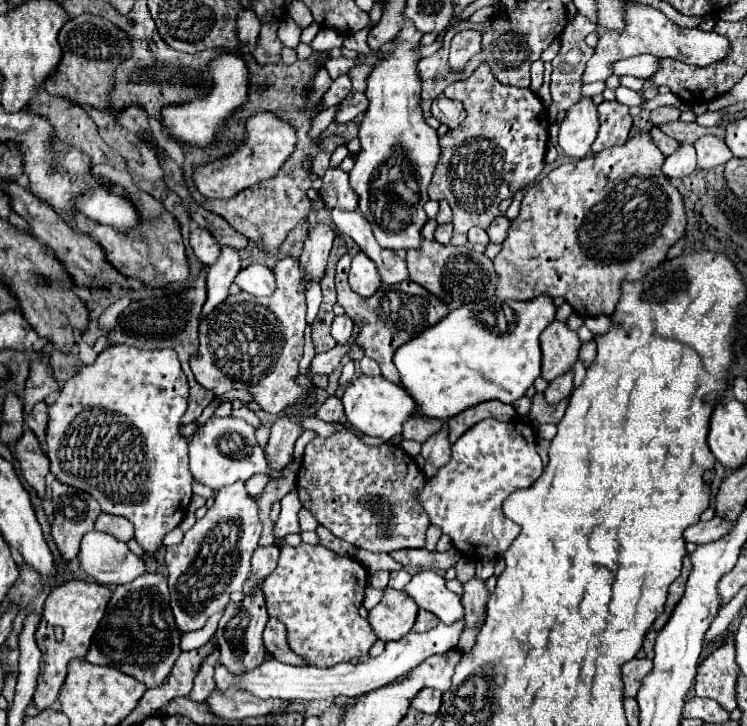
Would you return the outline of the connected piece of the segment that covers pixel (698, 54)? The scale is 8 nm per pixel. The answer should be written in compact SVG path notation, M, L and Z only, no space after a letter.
M625 2L625 12L627 12L627 28L623 32L605 32L599 38L595 54L591 56L583 72L583 82L607 80L613 74L613 64L617 60L639 56L639 54L653 54L657 58L673 58L685 64L695 64L695 66L709 66L723 60L731 52L731 44L725 36L717 32L703 32L699 28L691 28L691 30L679 28L663 12L655 8Z

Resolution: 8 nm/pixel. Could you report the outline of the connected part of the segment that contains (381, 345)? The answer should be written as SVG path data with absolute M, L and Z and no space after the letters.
M343 256L337 264L337 276L335 276L337 302L345 308L347 316L361 322L361 332L357 336L357 344L363 346L365 356L373 358L381 366L381 372L389 382L401 384L399 382L399 372L397 372L397 368L393 366L393 360L391 360L395 350L401 344L405 344L407 340L411 340L413 336L417 336L419 332L423 332L423 328L433 326L435 322L439 322L443 316L447 316L449 310L437 296L431 296L423 286L419 286L411 280L405 280L405 282L393 284L393 286L383 284L379 288L379 292L373 294L371 298L361 298L349 288L347 272L349 272L349 262Z

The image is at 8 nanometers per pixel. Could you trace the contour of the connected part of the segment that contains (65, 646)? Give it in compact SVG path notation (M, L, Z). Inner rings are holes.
M87 580L63 582L61 586L53 588L51 594L47 596L43 606L43 618L37 628L37 644L43 652L43 660L41 660L41 672L37 676L33 706L37 706L39 710L51 708L51 704L57 700L59 690L67 676L67 664L73 658L85 658L91 644L91 636L105 614L109 598L111 598L109 586L99 586L97 582L87 582Z

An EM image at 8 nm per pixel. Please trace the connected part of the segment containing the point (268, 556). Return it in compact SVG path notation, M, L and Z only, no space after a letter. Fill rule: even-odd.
M267 546L267 548L257 548L255 550L253 560L251 560L253 570L251 570L251 576L249 576L249 580L245 582L245 588L243 588L245 594L253 594L255 592L255 586L259 582L263 582L263 578L269 576L271 570L275 570L277 558L279 558L277 546Z

